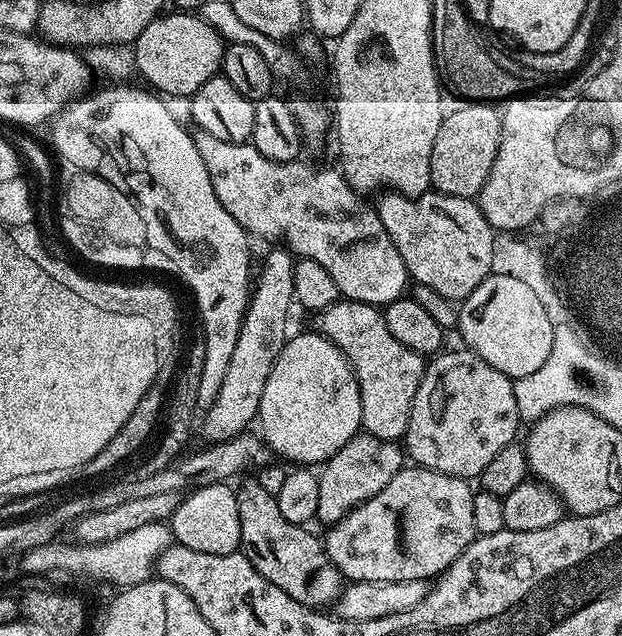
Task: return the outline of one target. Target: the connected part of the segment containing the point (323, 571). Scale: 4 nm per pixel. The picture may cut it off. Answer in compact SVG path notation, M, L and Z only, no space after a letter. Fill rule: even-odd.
M249 480L236 487L239 504L241 546L247 560L275 588L283 588L291 600L314 608L329 608L336 603L343 589L339 568L327 556L324 541L299 524L291 524L279 512L277 495L267 492L263 484Z

